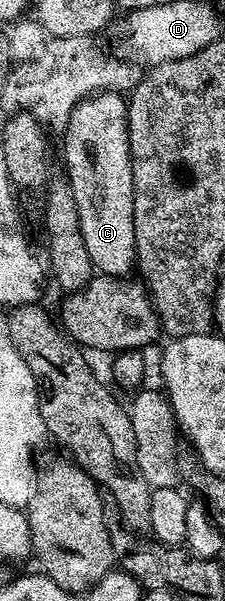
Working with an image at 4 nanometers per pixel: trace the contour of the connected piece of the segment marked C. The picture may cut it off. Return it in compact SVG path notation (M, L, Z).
M99 91L80 100L70 113L62 143L64 170L78 206L79 233L93 270L126 277L135 270L138 250L134 236L134 178L128 141L127 100L112 91Z

